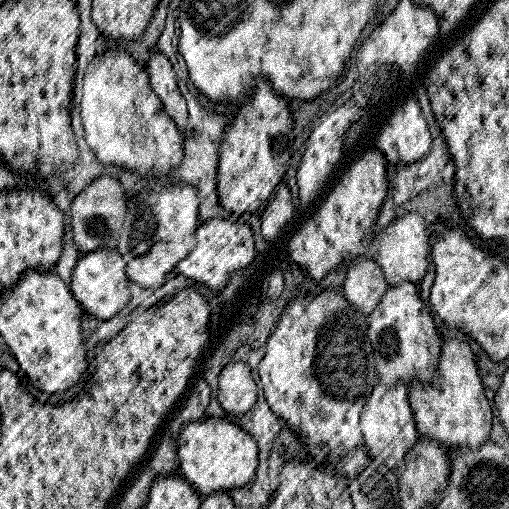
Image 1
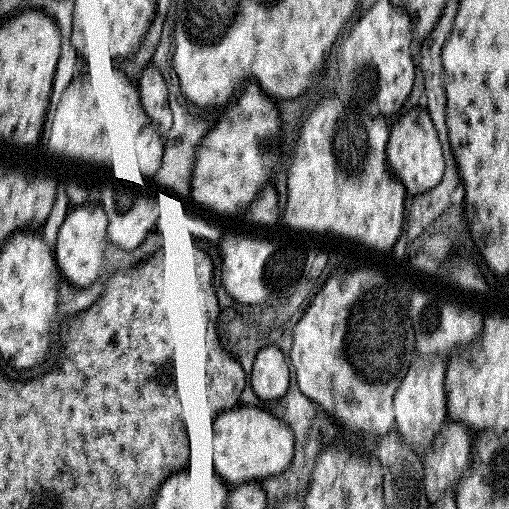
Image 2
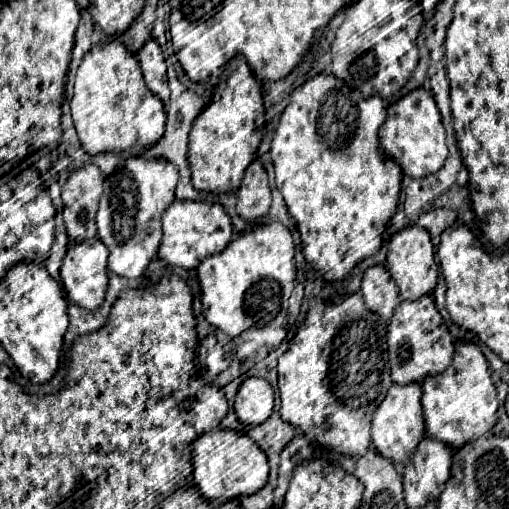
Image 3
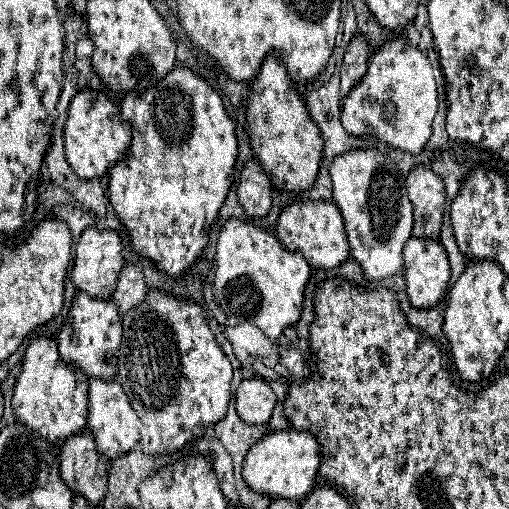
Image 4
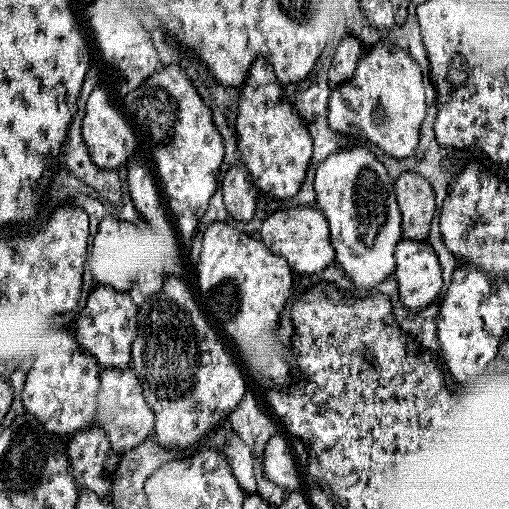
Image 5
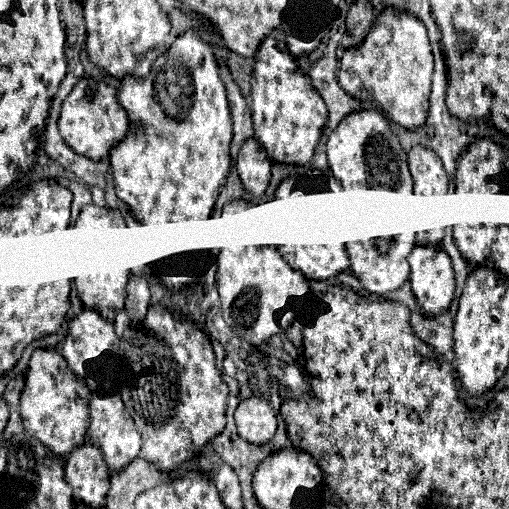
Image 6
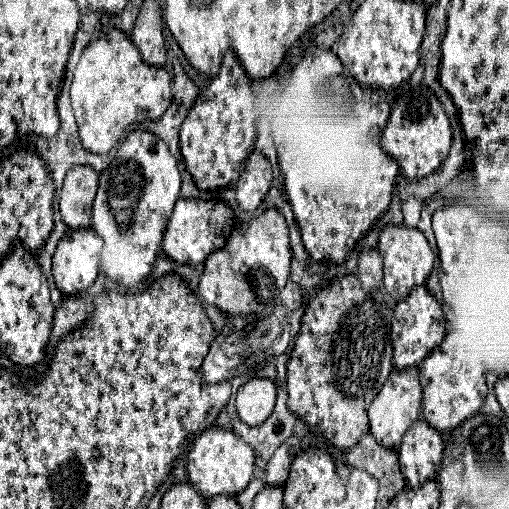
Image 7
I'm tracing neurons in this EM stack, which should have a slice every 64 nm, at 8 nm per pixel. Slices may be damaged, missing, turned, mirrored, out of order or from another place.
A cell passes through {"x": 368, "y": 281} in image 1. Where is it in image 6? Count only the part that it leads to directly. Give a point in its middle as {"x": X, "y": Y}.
{"x": 137, "y": 290}

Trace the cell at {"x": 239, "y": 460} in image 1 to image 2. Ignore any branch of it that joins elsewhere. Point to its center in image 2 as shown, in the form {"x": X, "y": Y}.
{"x": 248, "y": 444}

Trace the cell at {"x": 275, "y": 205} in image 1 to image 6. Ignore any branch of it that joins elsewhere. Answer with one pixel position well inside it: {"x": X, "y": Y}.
{"x": 252, "y": 166}

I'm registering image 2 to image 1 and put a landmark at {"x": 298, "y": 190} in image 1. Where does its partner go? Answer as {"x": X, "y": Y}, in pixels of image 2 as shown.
{"x": 288, "y": 198}

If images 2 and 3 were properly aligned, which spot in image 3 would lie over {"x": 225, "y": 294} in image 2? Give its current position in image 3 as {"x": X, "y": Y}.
{"x": 204, "y": 326}

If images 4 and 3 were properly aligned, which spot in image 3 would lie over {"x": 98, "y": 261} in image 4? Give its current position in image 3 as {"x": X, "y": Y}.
{"x": 410, "y": 261}

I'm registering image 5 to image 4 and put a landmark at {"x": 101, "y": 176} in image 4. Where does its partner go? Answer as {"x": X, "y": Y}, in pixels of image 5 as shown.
{"x": 119, "y": 168}

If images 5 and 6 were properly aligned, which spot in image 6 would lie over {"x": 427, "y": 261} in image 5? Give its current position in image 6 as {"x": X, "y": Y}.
{"x": 439, "y": 268}

